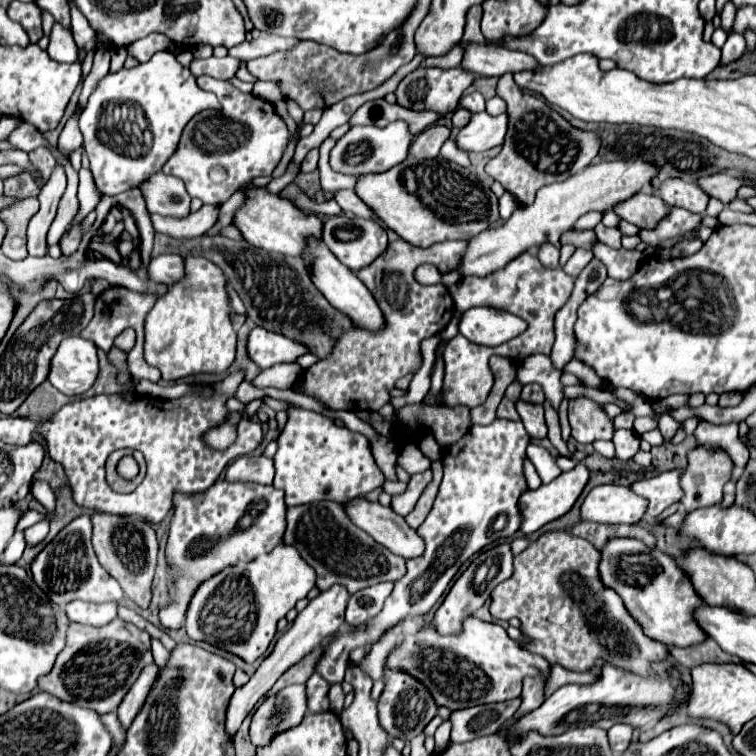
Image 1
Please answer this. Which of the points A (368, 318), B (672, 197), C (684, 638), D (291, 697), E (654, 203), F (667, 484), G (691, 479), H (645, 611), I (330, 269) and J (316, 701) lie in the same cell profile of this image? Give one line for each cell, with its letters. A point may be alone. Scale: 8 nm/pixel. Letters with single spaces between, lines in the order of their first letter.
A I
B
C H
D
E
F
G
J

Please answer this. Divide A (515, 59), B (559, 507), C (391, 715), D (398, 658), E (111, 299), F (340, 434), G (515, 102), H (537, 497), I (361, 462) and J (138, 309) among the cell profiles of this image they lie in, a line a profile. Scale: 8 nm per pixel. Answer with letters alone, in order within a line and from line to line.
A
B H
C
D
E J
F I
G

